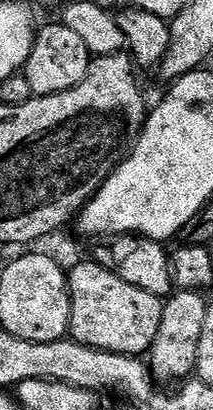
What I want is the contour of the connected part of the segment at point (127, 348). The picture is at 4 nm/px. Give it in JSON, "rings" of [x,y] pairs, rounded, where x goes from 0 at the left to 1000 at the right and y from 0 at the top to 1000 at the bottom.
{"rings":[[[460,637],[366,641],[319,661],[329,702],[324,824],[559,871],[681,868],[718,846],[751,783],[765,732],[676,705],[610,695]]]}

